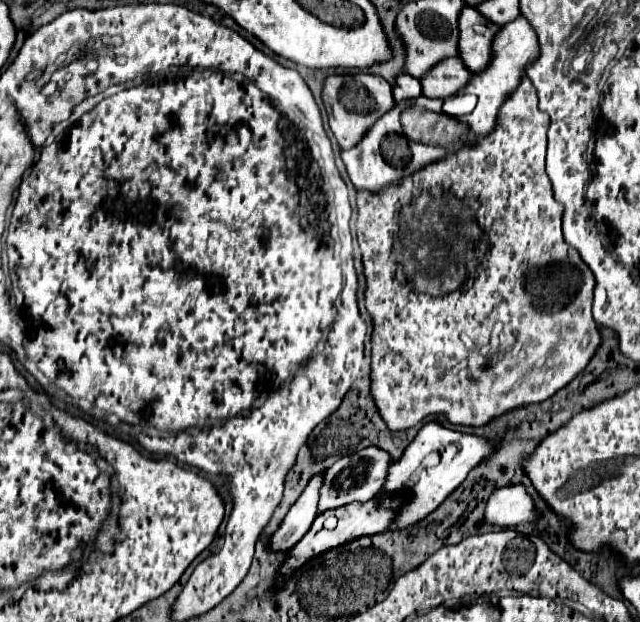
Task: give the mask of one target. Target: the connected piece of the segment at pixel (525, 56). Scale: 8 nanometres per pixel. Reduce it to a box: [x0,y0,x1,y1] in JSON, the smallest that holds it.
[459,17,539,137]

